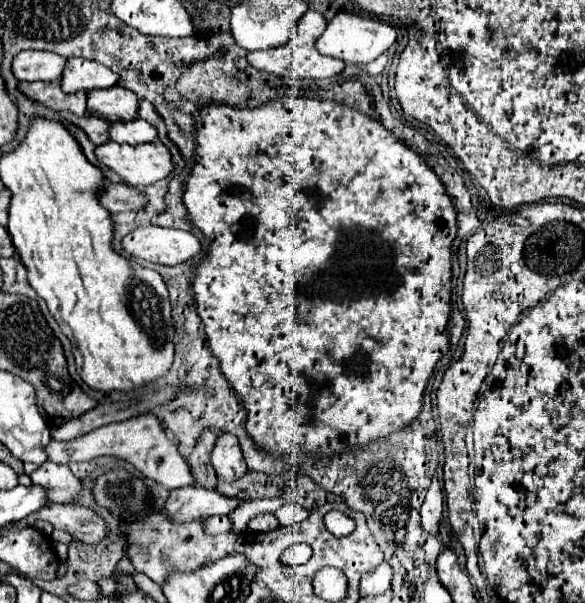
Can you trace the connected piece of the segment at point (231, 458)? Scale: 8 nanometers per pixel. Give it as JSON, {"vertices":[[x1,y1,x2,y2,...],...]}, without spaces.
{"vertices":[[219,436,211,454,211,464,223,482,235,482,245,472,245,460,235,436]]}

